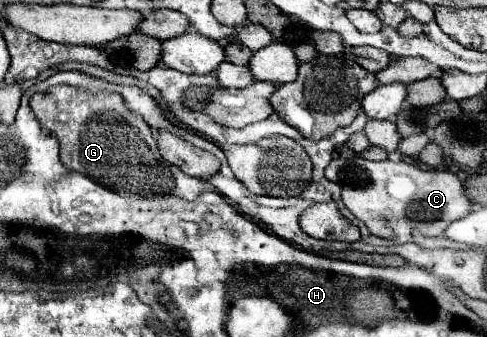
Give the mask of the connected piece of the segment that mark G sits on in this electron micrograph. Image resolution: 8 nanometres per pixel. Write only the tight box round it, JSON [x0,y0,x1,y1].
[31,85,213,201]

